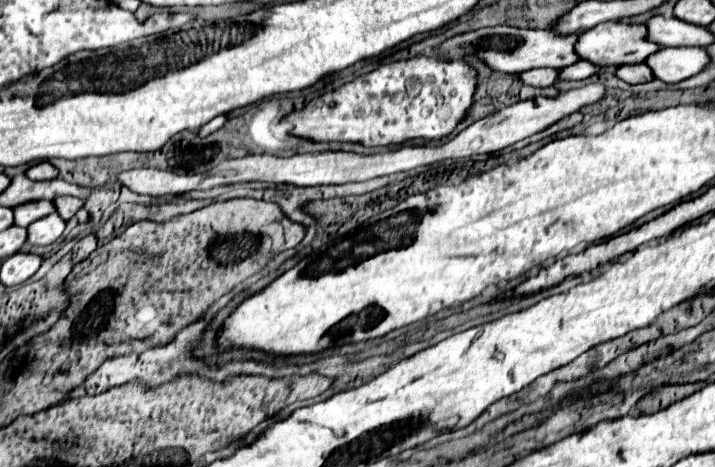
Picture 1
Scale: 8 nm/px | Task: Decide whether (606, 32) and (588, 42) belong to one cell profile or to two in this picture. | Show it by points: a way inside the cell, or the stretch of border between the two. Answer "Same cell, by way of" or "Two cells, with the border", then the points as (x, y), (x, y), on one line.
Same cell, by way of (597, 42)

